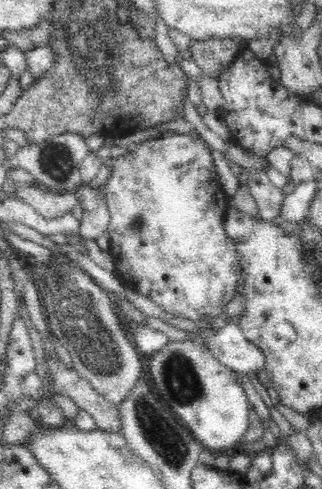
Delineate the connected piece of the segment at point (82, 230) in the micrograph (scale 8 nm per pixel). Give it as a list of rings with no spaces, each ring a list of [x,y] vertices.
[[[79,186],[74,190],[78,203],[82,205],[83,217],[79,226],[79,235],[88,240],[96,240],[98,236],[107,233],[109,210],[104,194],[92,191],[92,187]]]

